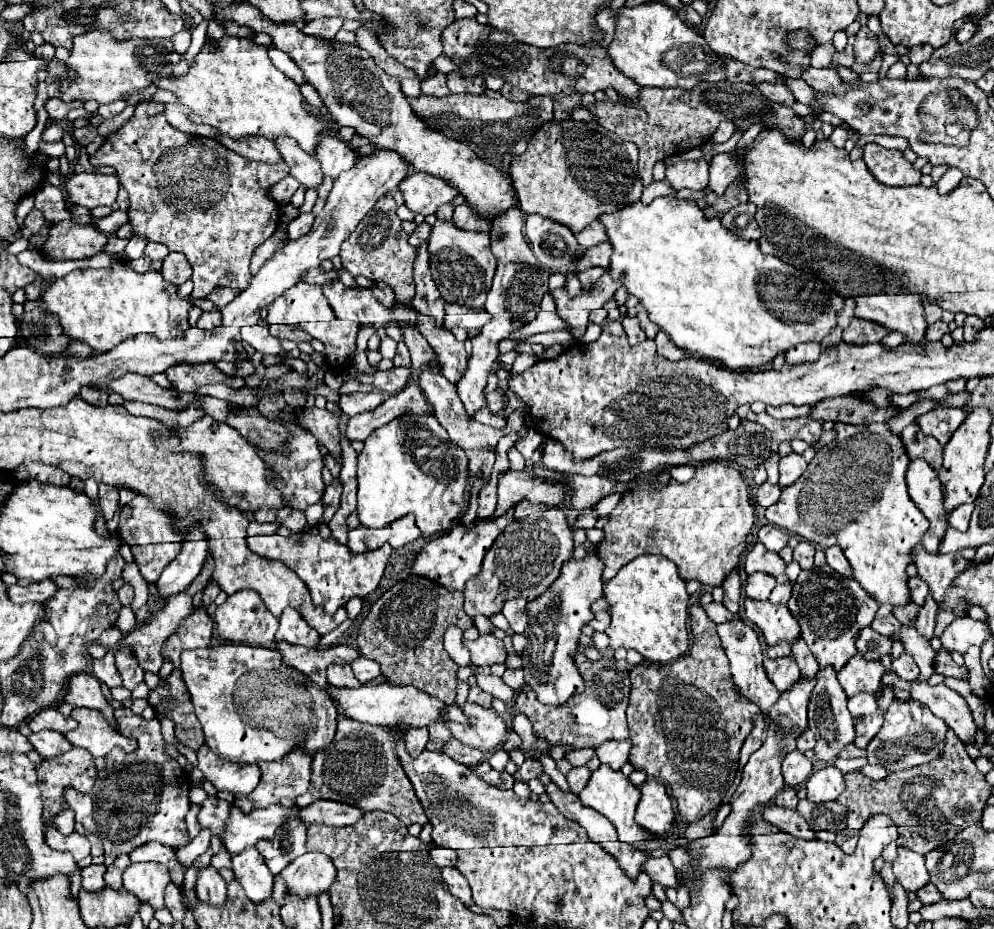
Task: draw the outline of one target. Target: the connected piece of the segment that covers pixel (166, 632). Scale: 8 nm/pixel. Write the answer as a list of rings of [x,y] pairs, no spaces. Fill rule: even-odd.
[[[209,553],[203,565],[203,569],[201,569],[201,573],[199,573],[199,577],[189,585],[187,591],[169,597],[167,603],[165,603],[165,607],[163,607],[161,611],[155,611],[155,613],[151,615],[151,619],[149,619],[145,625],[137,627],[133,633],[129,633],[127,637],[123,637],[123,641],[121,641],[123,645],[121,645],[121,647],[131,647],[133,653],[137,655],[137,659],[139,659],[139,665],[141,665],[145,671],[159,673],[159,669],[161,669],[161,665],[163,665],[163,643],[179,629],[179,623],[183,623],[187,617],[191,617],[191,613],[195,611],[195,607],[193,607],[193,595],[203,593],[203,589],[205,589],[207,583],[211,581],[214,567],[214,559]]]

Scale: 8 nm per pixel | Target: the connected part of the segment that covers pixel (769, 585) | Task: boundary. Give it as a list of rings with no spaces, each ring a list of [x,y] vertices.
[[[749,575],[747,585],[745,585],[745,595],[755,601],[767,601],[775,585],[777,585],[775,579],[769,575]]]

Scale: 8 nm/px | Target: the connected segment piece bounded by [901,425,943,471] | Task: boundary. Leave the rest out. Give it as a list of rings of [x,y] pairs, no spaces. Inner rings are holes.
[[[909,425],[903,435],[903,447],[909,455],[909,459],[917,459],[923,457],[935,471],[941,469],[941,461],[943,461],[943,445],[937,439],[925,437],[917,425]]]

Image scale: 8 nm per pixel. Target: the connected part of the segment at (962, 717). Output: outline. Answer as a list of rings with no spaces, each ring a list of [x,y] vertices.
[[[915,681],[911,685],[909,693],[913,699],[925,703],[937,717],[945,719],[945,723],[957,733],[957,737],[965,745],[971,745],[975,741],[977,725],[971,717],[969,705],[957,691],[945,687],[943,683],[931,687],[927,681],[923,681],[923,683]]]

